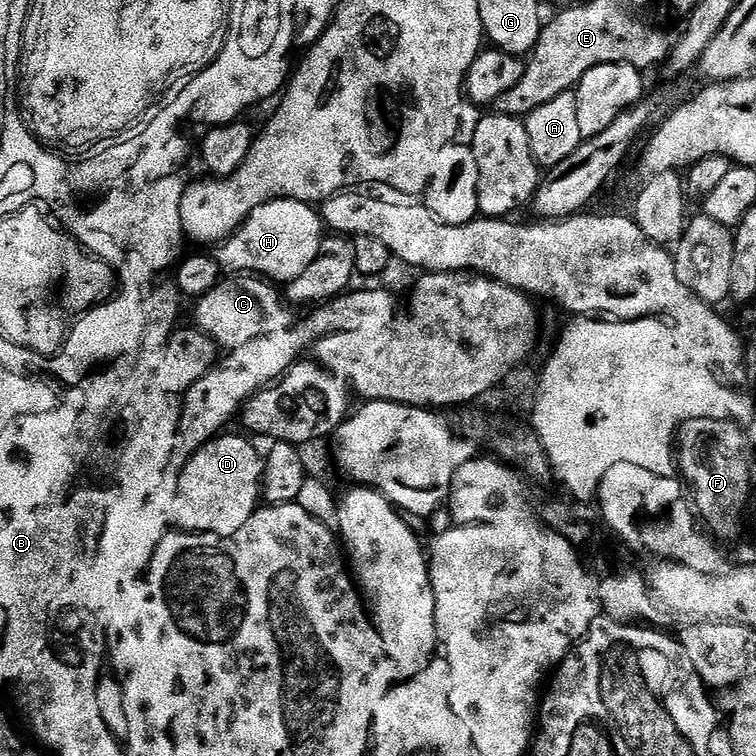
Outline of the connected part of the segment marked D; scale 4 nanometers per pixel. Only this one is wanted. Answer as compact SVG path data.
M219 435L191 455L178 475L176 494L169 501L171 521L183 531L230 537L256 512L262 496L264 458L240 436Z

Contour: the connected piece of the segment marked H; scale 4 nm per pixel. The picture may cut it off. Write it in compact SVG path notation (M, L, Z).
M271 200L245 216L243 224L236 229L230 240L230 244L236 247L232 252L232 260L238 267L245 268L245 273L259 274L272 282L279 282L280 279L287 282L298 278L298 274L302 274L306 266L310 266L318 258L320 246L325 239L326 225L321 213L313 205L304 204L301 200Z

